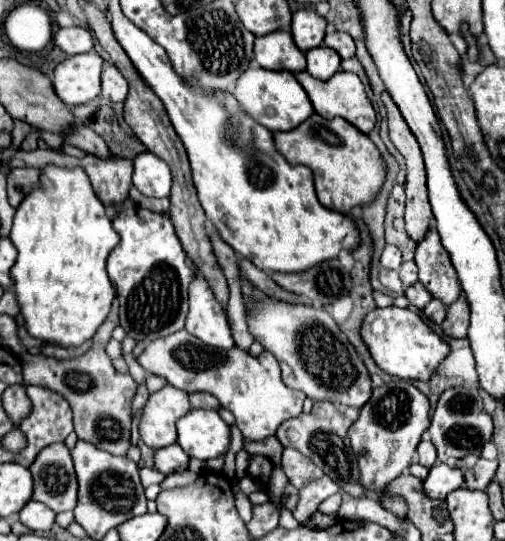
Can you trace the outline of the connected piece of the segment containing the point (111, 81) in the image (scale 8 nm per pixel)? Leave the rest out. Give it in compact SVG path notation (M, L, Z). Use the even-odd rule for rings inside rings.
M107 64L101 80L101 96L109 102L125 102L127 94L129 94L127 80L113 64Z

